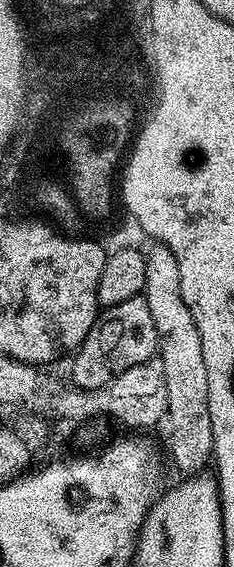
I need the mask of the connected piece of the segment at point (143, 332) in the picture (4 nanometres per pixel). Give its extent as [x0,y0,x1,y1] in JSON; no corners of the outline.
[72,296,157,390]

